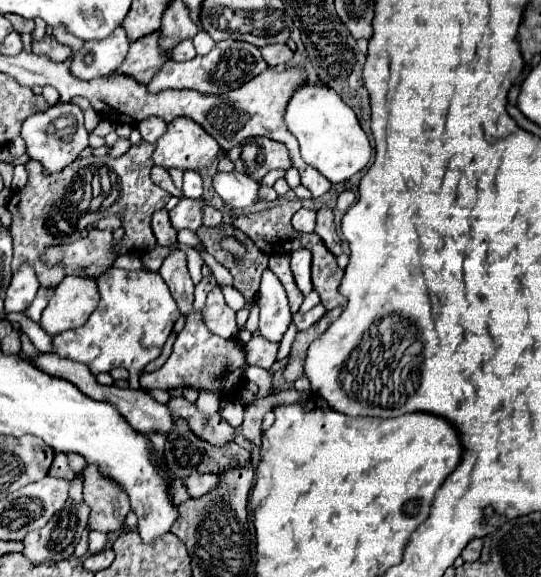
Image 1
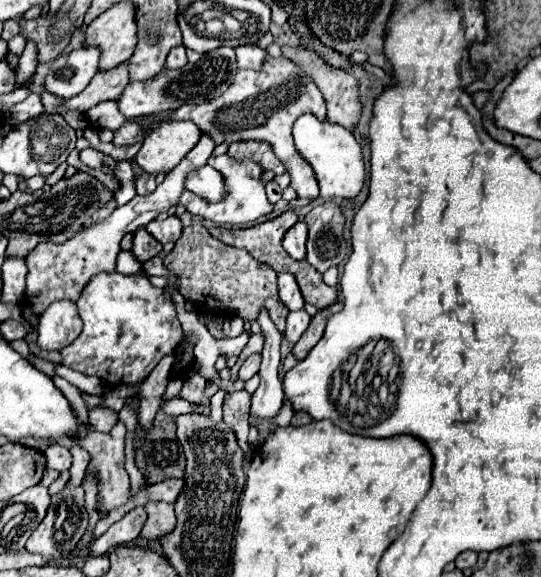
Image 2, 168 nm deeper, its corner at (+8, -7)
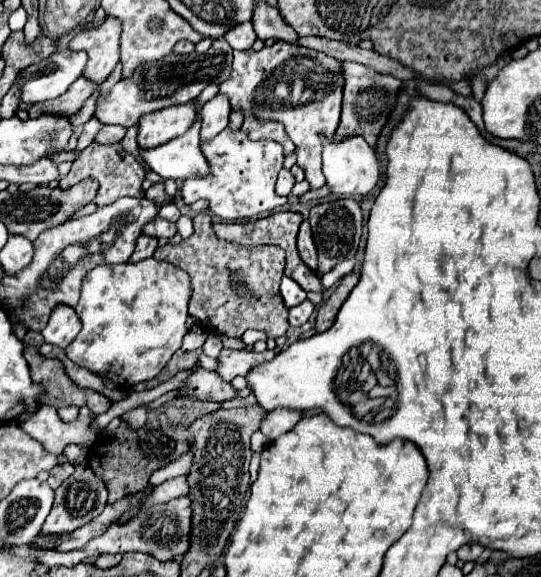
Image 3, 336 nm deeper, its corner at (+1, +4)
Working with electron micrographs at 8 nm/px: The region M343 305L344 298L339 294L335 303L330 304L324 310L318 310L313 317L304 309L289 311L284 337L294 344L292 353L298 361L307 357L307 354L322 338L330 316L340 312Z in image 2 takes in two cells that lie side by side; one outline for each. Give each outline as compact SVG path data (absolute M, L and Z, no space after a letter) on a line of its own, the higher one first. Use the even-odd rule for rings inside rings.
M338 295L335 303L330 304L324 310L318 310L313 317L311 317L311 322L303 335L293 347L293 354L298 361L304 360L307 354L311 352L312 348L319 342L322 338L327 321L330 320L330 316L340 312L343 309L344 298L342 295Z
M304 309L289 311L286 320L286 330L284 333L285 339L296 344L299 338L303 335L303 332L307 330L310 322L311 315L309 315Z

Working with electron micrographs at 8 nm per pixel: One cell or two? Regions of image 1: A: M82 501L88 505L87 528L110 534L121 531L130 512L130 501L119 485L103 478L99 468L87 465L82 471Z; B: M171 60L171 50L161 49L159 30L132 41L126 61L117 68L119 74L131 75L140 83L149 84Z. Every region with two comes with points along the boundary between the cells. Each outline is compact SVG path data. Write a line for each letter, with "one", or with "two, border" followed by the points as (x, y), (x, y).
A: one
B: one

